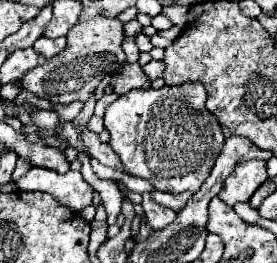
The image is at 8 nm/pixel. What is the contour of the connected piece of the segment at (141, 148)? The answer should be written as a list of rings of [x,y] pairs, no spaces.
[[[187,82],[159,90],[131,90],[109,104],[105,130],[109,130],[109,144],[119,154],[125,170],[149,180],[159,192],[197,192],[215,166],[225,142],[221,124],[205,108],[205,100],[203,84]]]

